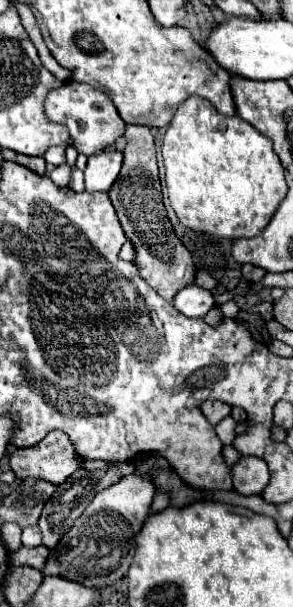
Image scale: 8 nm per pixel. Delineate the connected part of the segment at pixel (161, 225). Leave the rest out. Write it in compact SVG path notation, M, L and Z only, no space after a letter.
M127 125L125 139L127 139L127 147L125 147L123 167L109 191L109 197L127 239L135 245L133 263L139 269L139 275L165 301L173 301L171 297L175 297L175 293L181 291L185 283L191 283L191 269L195 269L195 263L191 253L177 239L171 221L167 219L167 211L163 207L151 129L141 125Z

